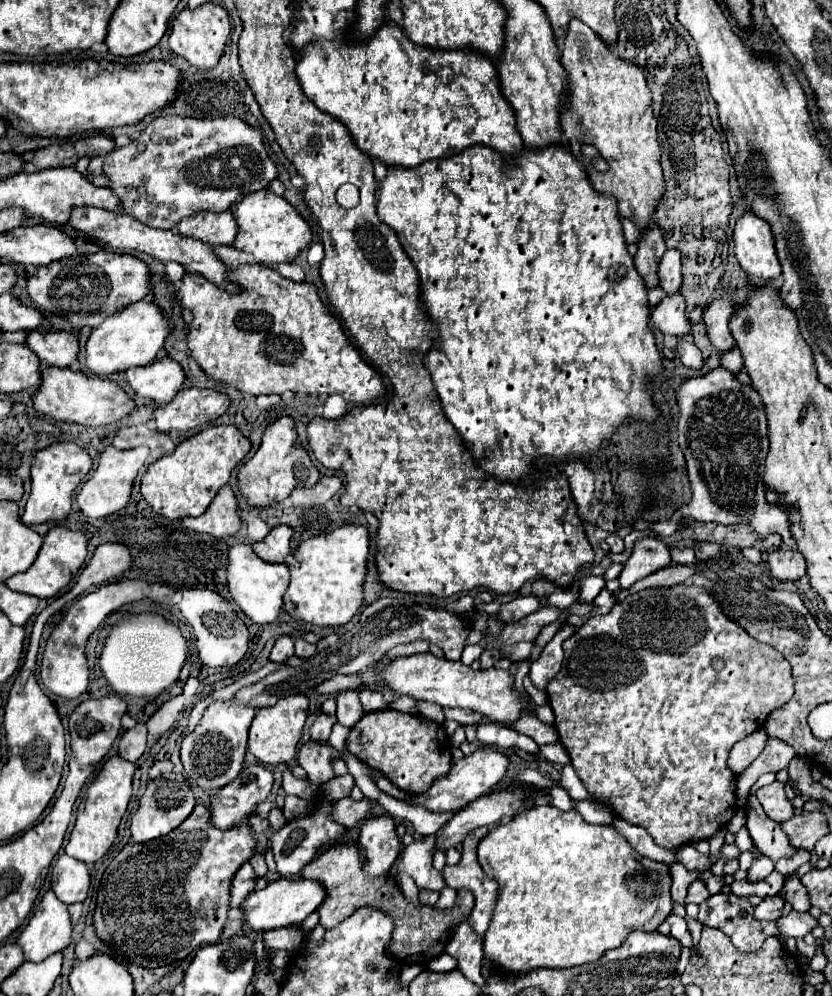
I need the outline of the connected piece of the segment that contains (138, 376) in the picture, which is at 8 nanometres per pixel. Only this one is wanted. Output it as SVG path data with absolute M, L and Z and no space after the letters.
M162 357L150 365L126 369L124 379L138 395L162 405L180 391L184 383L184 371L180 363L172 361L170 357Z

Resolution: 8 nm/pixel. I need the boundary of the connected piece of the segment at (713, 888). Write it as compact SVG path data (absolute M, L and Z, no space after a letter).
M705 871L701 873L699 879L706 882L706 887L711 895L719 893L724 885L724 875L712 875L711 871Z

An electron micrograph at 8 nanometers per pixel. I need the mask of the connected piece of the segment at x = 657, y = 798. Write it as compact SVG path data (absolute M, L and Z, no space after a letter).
M672 585L672 587L654 587L644 589L640 593L628 595L622 603L616 603L610 613L606 615L594 615L590 617L570 639L564 641L564 661L558 675L548 683L546 687L548 703L556 715L554 727L560 735L560 743L566 747L574 771L584 783L584 787L590 793L592 803L602 803L614 809L612 813L632 825L644 827L656 845L664 849L676 849L680 845L696 843L702 839L710 839L716 831L726 827L730 819L738 811L738 799L736 799L736 775L726 765L726 759L730 755L730 749L734 743L742 741L744 737L752 735L772 713L774 709L782 707L792 695L794 695L794 679L792 679L792 667L790 663L774 651L770 645L762 645L742 627L726 619L722 615L722 609L710 595L696 585Z

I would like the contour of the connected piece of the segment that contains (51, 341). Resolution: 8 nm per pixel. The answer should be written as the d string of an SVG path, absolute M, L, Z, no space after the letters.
M28 331L26 345L38 355L44 365L68 367L76 361L78 339L66 331Z

